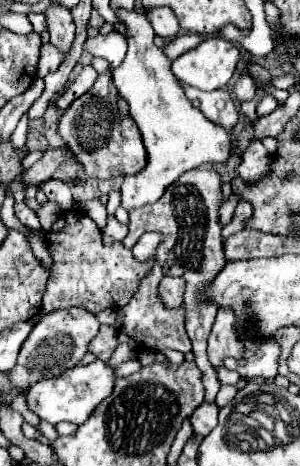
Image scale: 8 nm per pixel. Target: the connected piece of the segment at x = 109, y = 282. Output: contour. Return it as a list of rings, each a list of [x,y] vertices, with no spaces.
[[[70,210],[60,214],[48,232],[48,250],[54,266],[44,292],[42,310],[52,312],[56,308],[80,306],[98,314],[106,308],[124,308],[132,294],[138,290],[138,280],[150,270],[150,264],[138,264],[122,242],[104,244],[102,231],[86,214]]]

